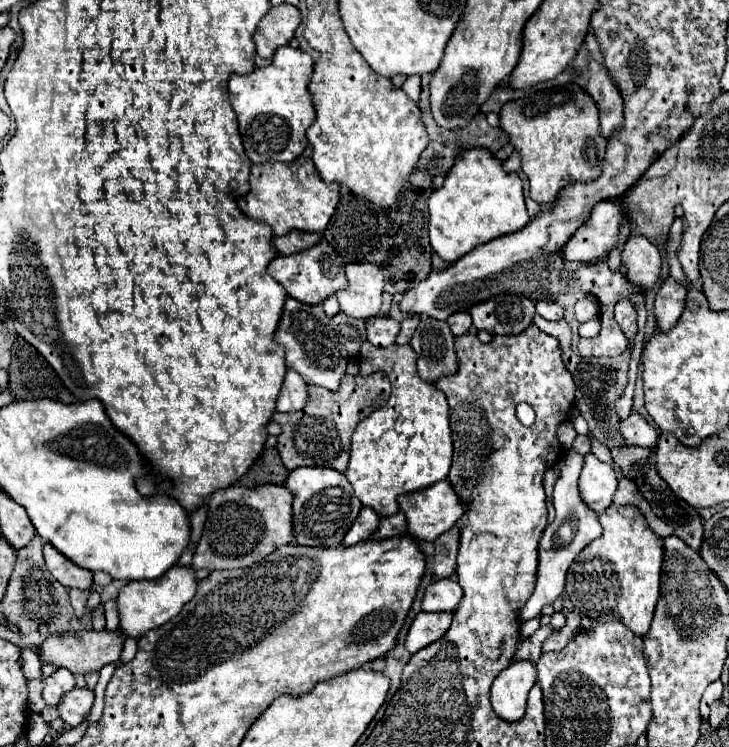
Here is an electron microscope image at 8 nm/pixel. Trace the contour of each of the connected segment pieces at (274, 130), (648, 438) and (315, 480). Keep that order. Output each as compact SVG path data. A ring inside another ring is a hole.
M280 46L268 66L250 74L232 74L228 80L230 104L238 116L240 136L246 156L252 162L292 162L308 146L306 130L316 120L314 100L308 90L312 78L312 58L292 46Z
M632 410L628 418L620 420L620 434L624 436L624 442L628 446L640 446L654 454L656 444L658 444L656 426L638 410Z
M302 466L288 474L284 486L294 494L294 544L298 546L318 546L318 548L336 548L342 544L348 528L356 520L362 504L354 496L352 484L342 472L332 468Z

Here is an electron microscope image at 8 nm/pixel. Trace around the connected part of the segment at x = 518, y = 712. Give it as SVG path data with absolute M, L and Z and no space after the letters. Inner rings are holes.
M512 662L502 670L490 692L494 712L504 720L520 720L526 710L530 688L536 684L536 666L532 662Z

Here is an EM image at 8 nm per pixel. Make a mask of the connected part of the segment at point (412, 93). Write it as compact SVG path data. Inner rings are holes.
M408 76L408 80L404 82L402 90L404 90L414 102L418 102L418 98L420 98L420 76Z

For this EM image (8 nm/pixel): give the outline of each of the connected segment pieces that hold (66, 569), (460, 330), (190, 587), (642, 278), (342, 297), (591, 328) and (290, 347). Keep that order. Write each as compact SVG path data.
M44 544L44 560L46 560L46 568L52 572L52 576L62 586L80 588L80 590L90 590L92 588L92 572L72 564L72 560L68 560L52 544Z
M458 312L458 314L448 318L448 324L450 324L450 330L452 330L454 336L462 336L472 326L472 318L470 318L468 312Z
M174 566L170 572L166 572L164 576L156 578L156 580L128 582L116 598L116 608L118 608L118 616L120 616L120 630L126 636L140 638L148 630L154 630L162 624L166 624L168 620L172 620L174 616L178 616L182 606L188 600L192 600L194 594L196 594L194 570L182 568L182 566Z
M644 236L628 238L622 252L622 262L628 268L626 278L630 284L642 288L644 292L656 286L662 270L662 256L658 248L652 242L648 242Z
M348 264L348 288L336 292L340 310L352 318L368 320L380 312L384 278L374 264Z
M598 316L588 320L588 322L584 322L584 324L580 324L580 328L578 328L578 336L580 338L592 338L598 332L600 332L600 318Z
M286 298L278 328L274 332L276 344L284 346L286 350L286 366L296 370L306 384L324 386L328 390L336 390L340 378L346 372L336 372L336 364L340 364L340 344L334 338L334 330L330 326L330 318L324 314L320 304L300 304L298 300Z

